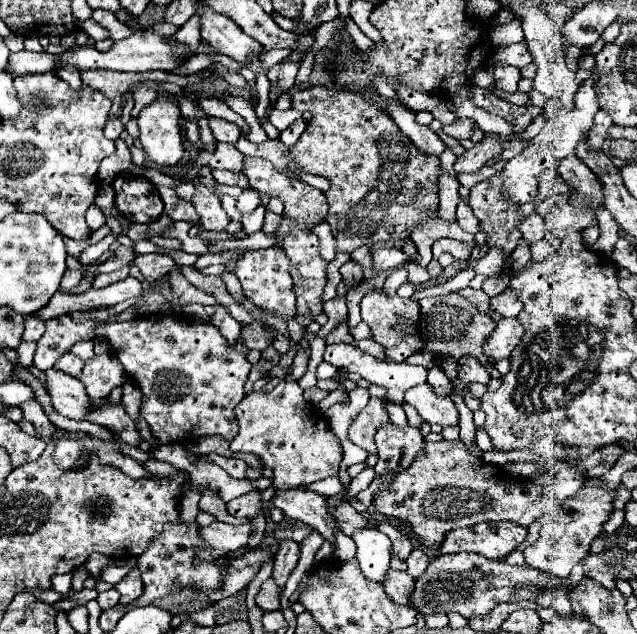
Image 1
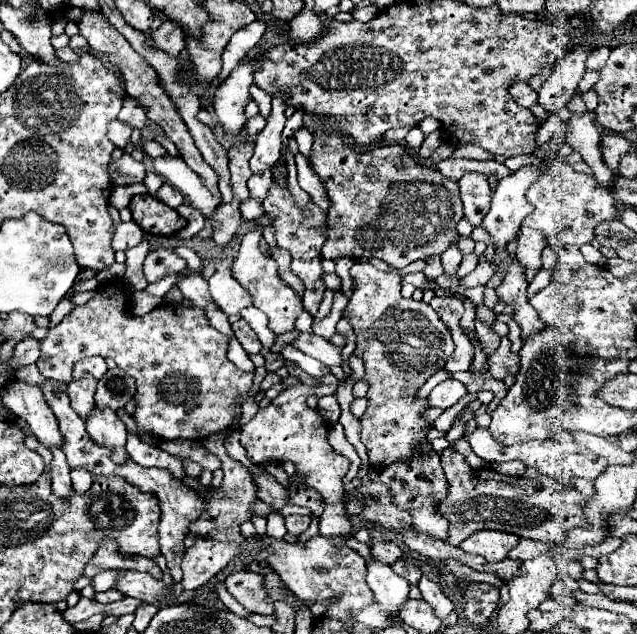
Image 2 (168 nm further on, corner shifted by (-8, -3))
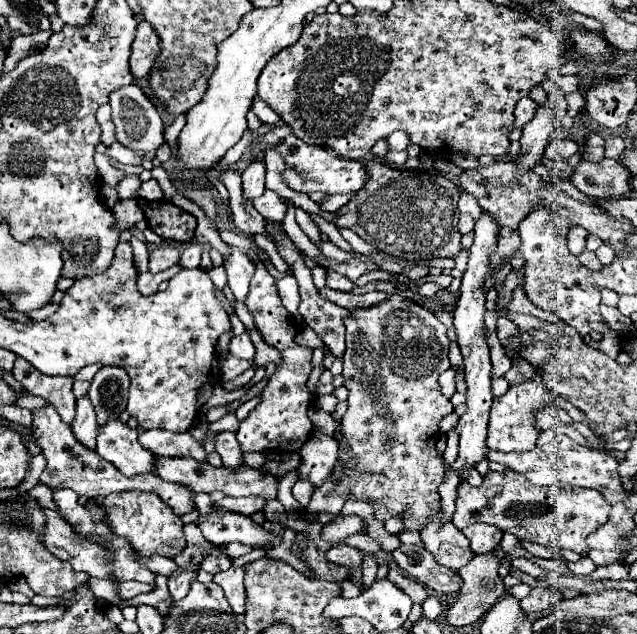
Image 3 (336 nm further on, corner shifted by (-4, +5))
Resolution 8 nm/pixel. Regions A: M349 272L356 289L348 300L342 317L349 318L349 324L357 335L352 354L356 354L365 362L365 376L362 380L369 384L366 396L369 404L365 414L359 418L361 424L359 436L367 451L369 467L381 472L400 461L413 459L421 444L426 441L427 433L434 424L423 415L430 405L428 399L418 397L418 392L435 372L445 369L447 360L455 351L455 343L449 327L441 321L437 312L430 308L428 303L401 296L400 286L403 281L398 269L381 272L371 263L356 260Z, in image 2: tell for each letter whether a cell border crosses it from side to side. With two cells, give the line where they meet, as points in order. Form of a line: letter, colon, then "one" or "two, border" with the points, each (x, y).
A: one

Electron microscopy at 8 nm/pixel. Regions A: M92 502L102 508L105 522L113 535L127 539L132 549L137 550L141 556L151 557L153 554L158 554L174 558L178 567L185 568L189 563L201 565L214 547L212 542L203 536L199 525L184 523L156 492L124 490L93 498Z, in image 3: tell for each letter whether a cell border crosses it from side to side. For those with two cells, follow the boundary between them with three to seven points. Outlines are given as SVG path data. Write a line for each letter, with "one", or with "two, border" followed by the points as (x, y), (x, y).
A: two, border (184, 523), (182, 526), (182, 534), (185, 540), (184, 546), (174, 557)

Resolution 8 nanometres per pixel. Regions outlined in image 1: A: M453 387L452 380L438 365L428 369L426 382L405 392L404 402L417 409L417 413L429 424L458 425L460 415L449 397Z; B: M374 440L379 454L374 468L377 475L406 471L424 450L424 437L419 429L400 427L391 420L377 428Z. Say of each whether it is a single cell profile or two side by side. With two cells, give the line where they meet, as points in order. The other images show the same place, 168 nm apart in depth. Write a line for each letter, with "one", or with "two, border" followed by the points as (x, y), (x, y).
A: two, border (425, 382), (439, 395), (448, 396)
B: one

